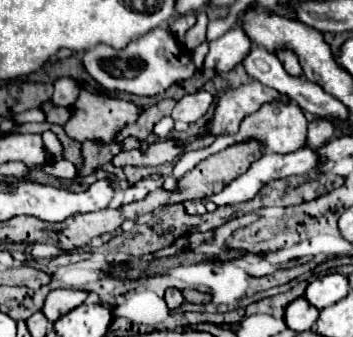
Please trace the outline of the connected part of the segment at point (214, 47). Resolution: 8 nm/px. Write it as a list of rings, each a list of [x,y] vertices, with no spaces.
[[[240,27],[230,29],[222,37],[209,42],[203,67],[215,72],[231,72],[245,60],[251,48],[253,42],[245,34],[245,30]]]

